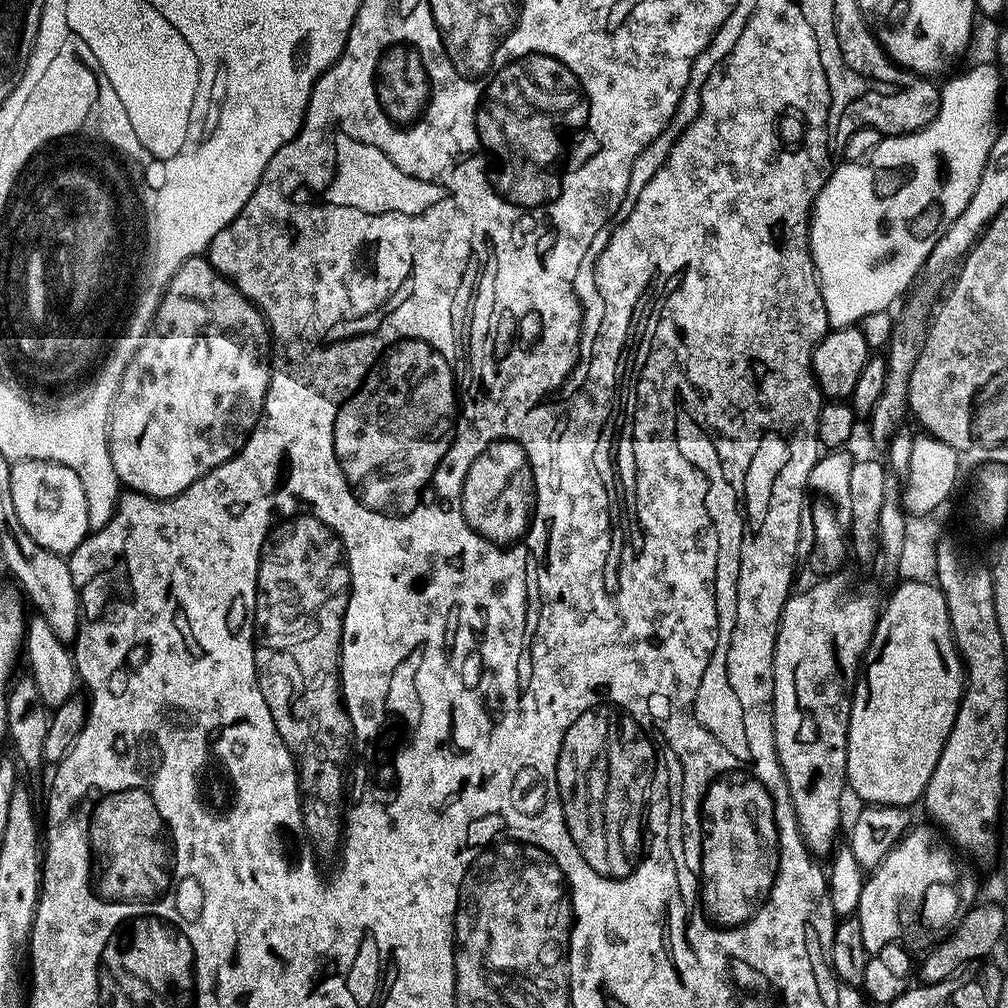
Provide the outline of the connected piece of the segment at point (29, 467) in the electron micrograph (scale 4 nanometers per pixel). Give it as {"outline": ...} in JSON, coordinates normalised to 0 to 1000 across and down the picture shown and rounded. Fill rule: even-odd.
{"outline":[[[43,455],[17,456],[11,464],[10,486],[22,522],[40,542],[67,552],[82,541],[88,529],[88,506],[82,480],[71,464]]]}

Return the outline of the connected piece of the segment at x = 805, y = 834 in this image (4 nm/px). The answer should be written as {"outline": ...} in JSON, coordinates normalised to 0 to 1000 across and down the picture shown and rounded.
{"outline":[[[787,586],[782,596],[778,598],[774,620],[770,622],[770,640],[766,650],[766,727],[770,737],[770,747],[782,778],[782,792],[790,809],[793,832],[811,851],[816,851],[817,848],[820,850],[831,837],[829,828],[833,825],[833,797],[837,794],[837,786],[839,790],[841,772],[839,752],[841,751],[841,717],[845,703],[845,685],[853,666],[857,646],[861,644],[861,639],[865,636],[869,617],[865,613],[865,595],[857,595],[857,591],[853,591],[853,595],[841,595],[841,599],[821,599],[821,595],[813,595],[813,591],[791,591]]]}

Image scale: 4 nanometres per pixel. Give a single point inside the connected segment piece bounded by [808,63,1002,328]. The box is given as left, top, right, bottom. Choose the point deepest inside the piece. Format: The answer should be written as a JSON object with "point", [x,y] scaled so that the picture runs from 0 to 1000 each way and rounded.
{"point":[866,223]}

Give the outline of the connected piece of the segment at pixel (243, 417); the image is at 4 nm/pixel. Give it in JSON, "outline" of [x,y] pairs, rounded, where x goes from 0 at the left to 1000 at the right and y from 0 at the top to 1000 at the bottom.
{"outline":[[[201,253],[189,254],[169,276],[163,286],[163,293],[156,304],[155,313],[147,329],[140,337],[135,350],[129,355],[124,370],[121,371],[120,382],[117,383],[116,393],[112,397],[111,409],[107,417],[107,444],[109,458],[116,471],[118,479],[124,485],[140,488],[142,492],[151,492],[155,496],[170,496],[181,490],[194,476],[200,475],[208,466],[220,462],[228,454],[232,454],[246,437],[246,432],[254,425],[258,413],[262,409],[264,387],[268,379],[270,362],[268,360],[268,330],[262,311],[246,298],[236,287],[221,274],[216,267]]]}

